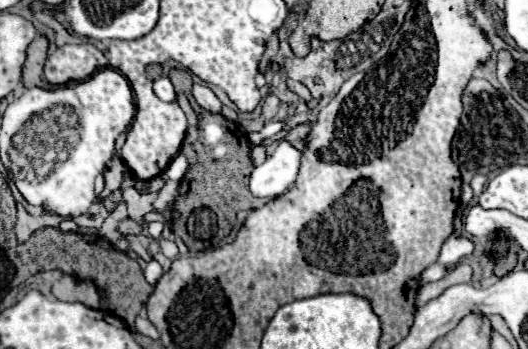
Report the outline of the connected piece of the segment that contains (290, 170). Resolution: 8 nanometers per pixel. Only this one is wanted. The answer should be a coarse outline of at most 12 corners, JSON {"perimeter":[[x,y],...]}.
{"perimeter":[[283,141],[253,169],[251,195],[273,199],[295,183],[301,151]]}

